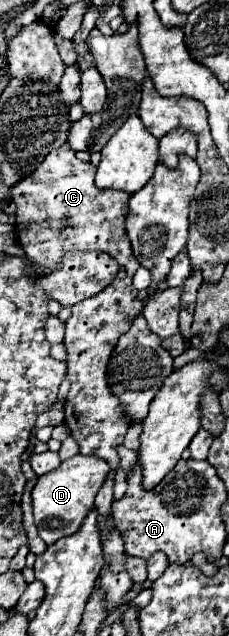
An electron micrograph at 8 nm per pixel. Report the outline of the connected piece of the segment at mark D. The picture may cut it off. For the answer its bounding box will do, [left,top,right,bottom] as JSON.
[33,454,111,546]

